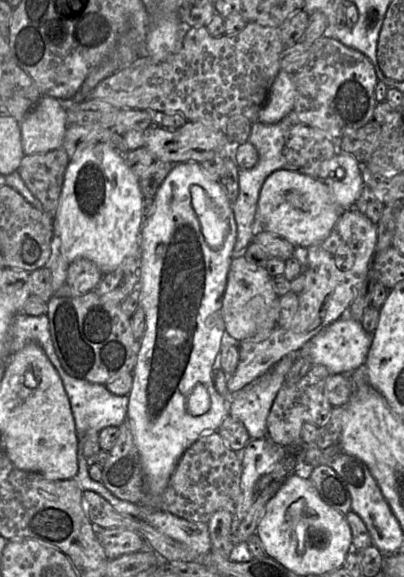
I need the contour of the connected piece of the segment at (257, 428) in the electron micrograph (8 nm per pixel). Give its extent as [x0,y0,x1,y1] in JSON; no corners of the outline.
[229,354,296,439]

